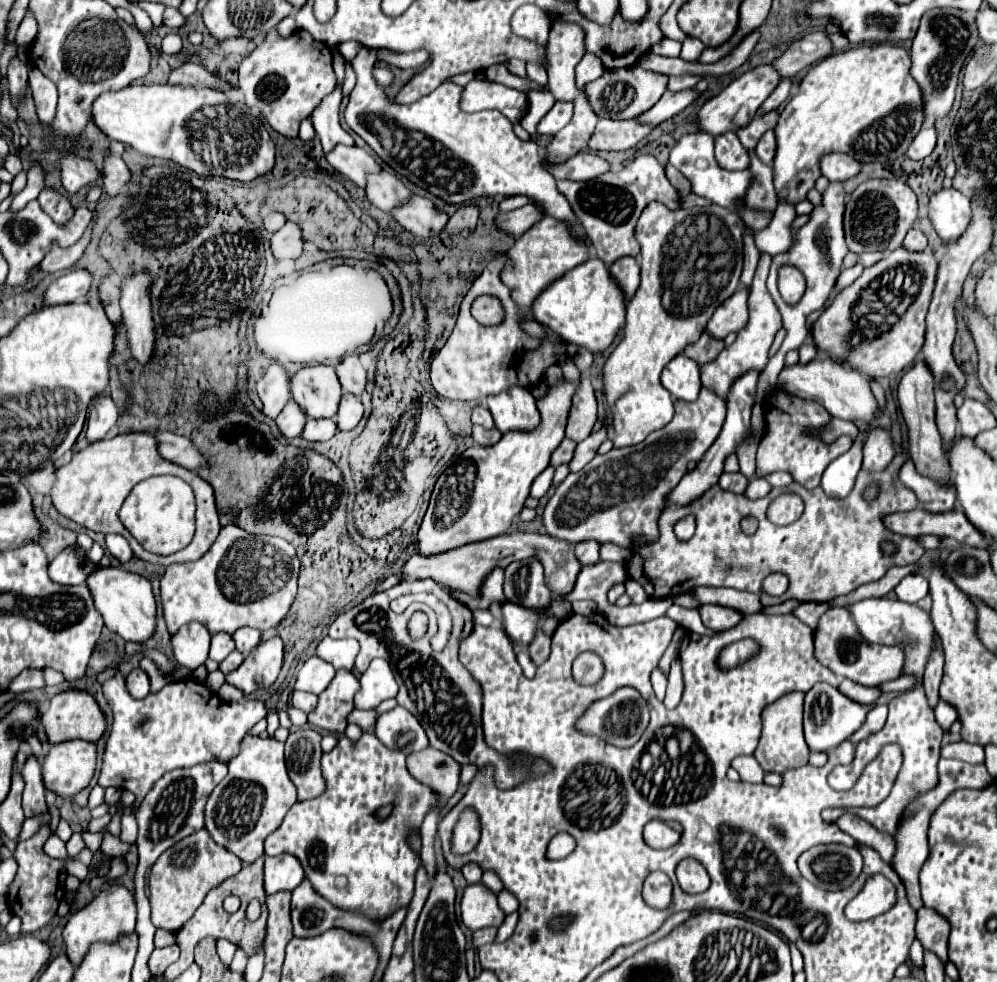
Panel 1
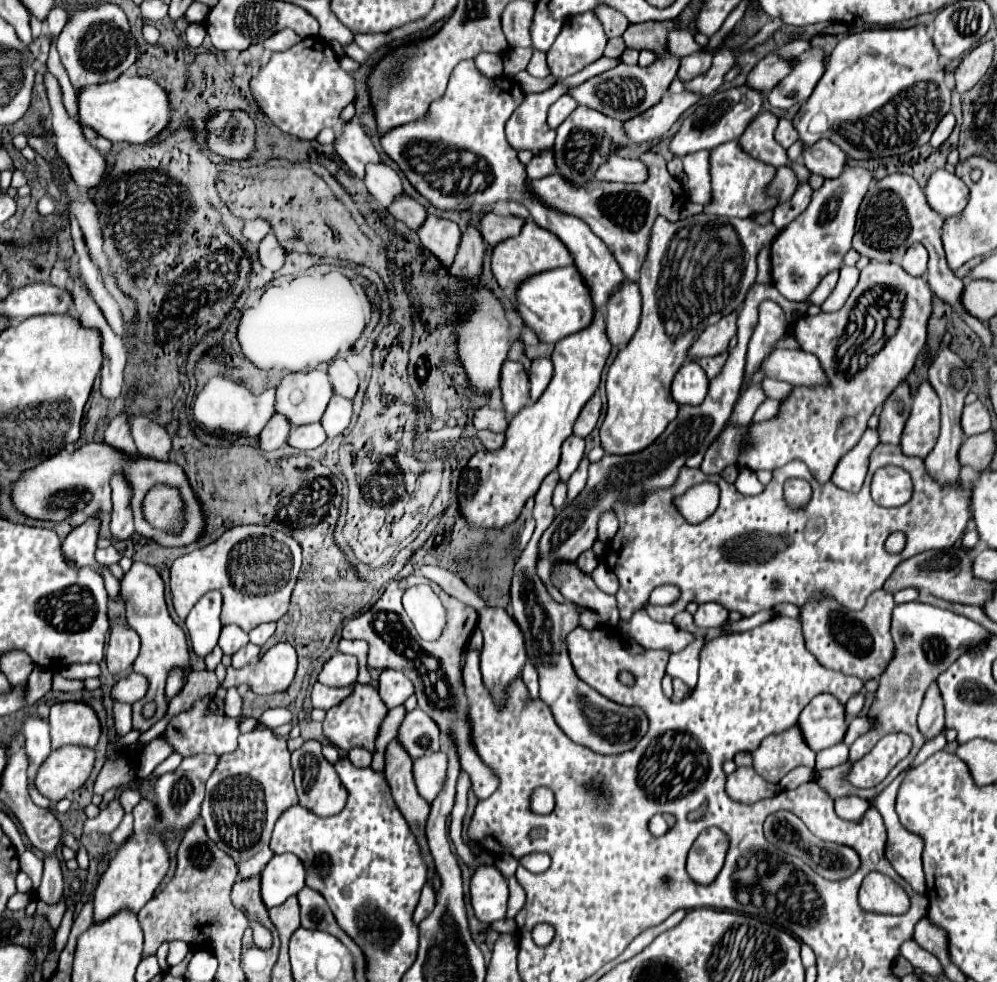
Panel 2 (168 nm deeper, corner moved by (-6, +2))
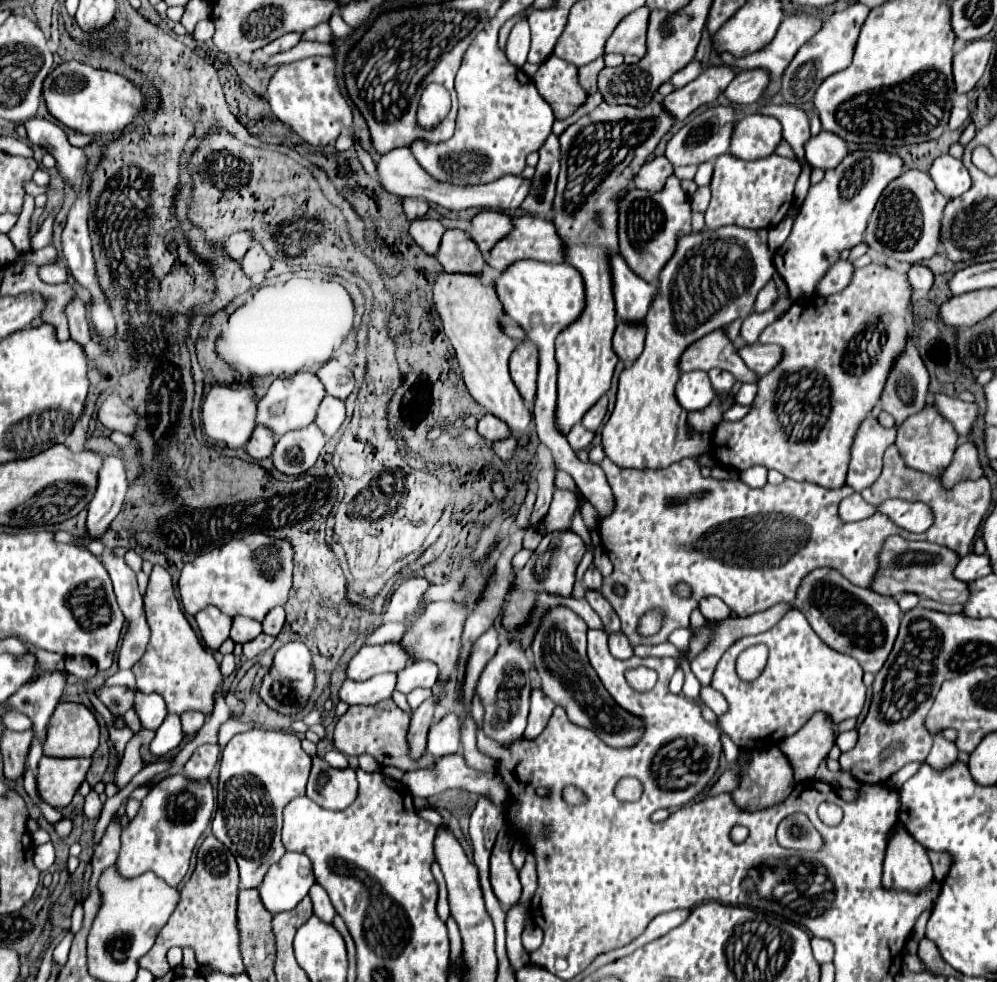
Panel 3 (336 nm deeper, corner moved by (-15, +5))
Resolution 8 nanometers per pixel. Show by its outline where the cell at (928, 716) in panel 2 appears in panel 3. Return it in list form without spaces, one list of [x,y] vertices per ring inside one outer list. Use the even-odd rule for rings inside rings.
[[[936,732],[932,734],[934,738],[934,744],[932,744],[932,750],[926,758],[926,764],[934,766],[934,768],[944,768],[944,766],[950,766],[952,762],[956,762],[956,756],[958,756],[958,748],[954,742],[948,742],[942,732]]]

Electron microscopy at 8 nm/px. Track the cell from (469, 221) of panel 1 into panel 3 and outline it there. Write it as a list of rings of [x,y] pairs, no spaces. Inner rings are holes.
[[[442,272],[434,284],[434,308],[440,314],[446,336],[450,338],[458,364],[464,376],[464,384],[470,396],[508,422],[510,430],[526,430],[530,424],[530,410],[522,404],[522,398],[510,378],[508,358],[516,348],[516,342],[504,332],[500,318],[504,314],[494,284],[484,284],[482,274],[446,274]]]

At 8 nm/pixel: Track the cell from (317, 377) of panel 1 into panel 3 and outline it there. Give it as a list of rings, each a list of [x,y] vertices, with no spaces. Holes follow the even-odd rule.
[[[298,372],[294,376],[276,378],[272,382],[272,386],[268,388],[266,396],[260,398],[260,402],[258,402],[256,422],[258,424],[266,424],[274,432],[276,438],[286,434],[286,432],[290,432],[290,430],[300,430],[300,428],[304,428],[304,426],[314,422],[316,410],[318,410],[320,402],[324,400],[324,396],[326,396],[324,384],[312,372]]]

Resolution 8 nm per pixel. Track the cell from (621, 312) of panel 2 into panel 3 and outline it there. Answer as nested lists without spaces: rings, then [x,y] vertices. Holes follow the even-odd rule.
[[[618,322],[614,332],[614,352],[624,362],[634,362],[636,356],[644,348],[644,336],[646,326],[624,326],[624,322]]]

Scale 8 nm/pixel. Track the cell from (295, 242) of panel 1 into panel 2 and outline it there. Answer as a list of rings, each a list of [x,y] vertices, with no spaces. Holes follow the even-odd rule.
[[[271,233],[265,235],[263,241],[259,243],[257,257],[259,257],[259,263],[269,271],[281,269],[281,265],[285,261],[285,253],[283,253],[283,249],[279,249],[279,243],[275,241],[275,237],[271,237]]]

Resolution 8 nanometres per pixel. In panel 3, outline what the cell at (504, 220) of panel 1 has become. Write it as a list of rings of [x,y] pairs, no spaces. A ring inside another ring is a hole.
[[[484,210],[472,218],[472,230],[470,236],[482,250],[482,254],[488,254],[500,238],[504,238],[512,230],[512,216],[498,212],[498,210]]]

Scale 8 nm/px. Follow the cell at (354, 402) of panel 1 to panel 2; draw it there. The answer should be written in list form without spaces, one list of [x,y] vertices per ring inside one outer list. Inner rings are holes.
[[[333,395],[323,417],[321,417],[321,425],[327,433],[327,437],[337,437],[339,433],[343,433],[343,429],[349,427],[351,421],[351,413],[353,413],[353,405],[349,399]]]

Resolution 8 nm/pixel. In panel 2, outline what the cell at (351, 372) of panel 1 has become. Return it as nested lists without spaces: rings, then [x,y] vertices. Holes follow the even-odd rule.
[[[345,359],[331,361],[329,367],[327,367],[327,375],[331,379],[335,395],[341,395],[341,397],[347,397],[347,399],[355,397],[359,379],[357,379],[357,373],[347,365]]]

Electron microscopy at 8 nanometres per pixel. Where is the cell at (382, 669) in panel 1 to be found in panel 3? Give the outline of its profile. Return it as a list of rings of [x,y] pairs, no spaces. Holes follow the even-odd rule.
[[[416,660],[398,672],[396,690],[400,690],[402,694],[410,694],[414,688],[432,688],[436,680],[438,680],[436,664],[428,660],[420,660],[420,662]]]

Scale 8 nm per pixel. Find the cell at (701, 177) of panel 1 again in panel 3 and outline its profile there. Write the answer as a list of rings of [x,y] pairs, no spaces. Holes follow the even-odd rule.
[[[704,162],[704,166],[698,166],[698,172],[696,172],[694,182],[698,186],[708,186],[710,180],[712,180],[712,172],[714,172],[714,164],[712,162]]]

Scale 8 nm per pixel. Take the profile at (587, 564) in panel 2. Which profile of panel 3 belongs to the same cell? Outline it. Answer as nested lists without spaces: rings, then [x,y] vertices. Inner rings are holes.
[[[594,564],[586,570],[586,574],[584,574],[584,584],[586,584],[588,588],[592,588],[592,590],[600,590],[600,586],[602,586],[602,574],[600,574],[600,570],[596,570]]]

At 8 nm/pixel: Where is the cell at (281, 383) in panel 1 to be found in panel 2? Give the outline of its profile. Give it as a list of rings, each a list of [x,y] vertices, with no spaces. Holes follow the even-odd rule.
[[[213,377],[195,397],[193,415],[197,423],[201,423],[211,431],[223,431],[237,437],[257,437],[263,425],[267,425],[267,421],[275,413],[273,403],[275,403],[275,389],[267,389],[261,395],[251,395],[249,389],[243,389],[243,385],[235,381],[229,381],[225,377]]]

